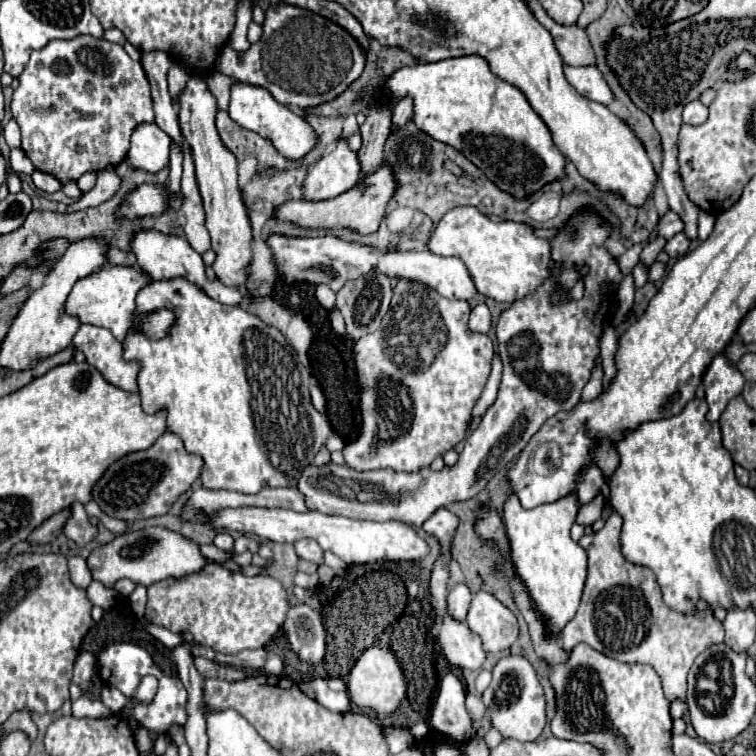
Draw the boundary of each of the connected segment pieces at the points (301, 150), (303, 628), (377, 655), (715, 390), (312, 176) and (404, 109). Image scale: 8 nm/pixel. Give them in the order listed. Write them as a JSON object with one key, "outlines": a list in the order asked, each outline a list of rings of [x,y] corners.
{"outlines":[[[[233,83],[231,85],[231,99],[229,99],[229,117],[241,125],[243,129],[255,131],[261,137],[273,141],[277,151],[287,159],[301,159],[305,157],[317,143],[311,125],[297,113],[293,113],[287,105],[281,105],[273,99],[273,95],[265,87],[249,85],[249,83]]],[[[309,605],[291,607],[287,611],[287,621],[283,631],[291,643],[291,649],[299,655],[301,661],[317,665],[325,655],[325,627],[323,619]]],[[[369,647],[359,661],[355,663],[355,667],[349,673],[349,683],[347,683],[351,701],[359,707],[371,707],[373,711],[377,711],[379,715],[389,715],[393,713],[399,703],[405,699],[405,681],[403,681],[403,673],[397,665],[397,659],[393,655],[391,649],[381,649],[381,647]]],[[[717,355],[713,359],[711,367],[707,369],[707,373],[703,377],[703,387],[705,387],[705,395],[707,395],[707,403],[709,403],[707,419],[711,423],[719,421],[727,403],[733,397],[741,395],[744,385],[745,378],[733,363],[729,363],[729,359],[725,355]]],[[[339,139],[335,149],[319,159],[303,179],[303,199],[323,201],[341,195],[357,185],[359,159],[345,139]]],[[[403,97],[395,103],[395,111],[393,111],[393,127],[399,129],[403,127],[413,115],[413,103],[411,103],[411,97]]]]}

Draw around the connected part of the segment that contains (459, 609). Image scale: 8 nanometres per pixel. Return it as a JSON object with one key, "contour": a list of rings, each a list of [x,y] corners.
{"contour":[[[459,583],[455,585],[451,591],[449,591],[449,597],[447,597],[447,609],[449,609],[449,615],[453,619],[459,619],[461,623],[465,621],[465,615],[469,611],[469,603],[471,603],[471,591],[467,589],[467,585]]]}

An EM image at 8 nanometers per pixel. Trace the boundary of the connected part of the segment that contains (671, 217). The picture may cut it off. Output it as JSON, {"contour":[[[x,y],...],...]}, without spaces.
{"contour":[[[667,211],[663,217],[659,217],[659,221],[657,221],[657,235],[665,237],[665,239],[671,239],[679,231],[683,231],[683,221],[679,219],[679,215],[675,215],[673,211]]]}

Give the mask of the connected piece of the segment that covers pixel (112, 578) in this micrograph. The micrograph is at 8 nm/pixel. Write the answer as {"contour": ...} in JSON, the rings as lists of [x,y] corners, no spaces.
{"contour":[[[145,527],[139,531],[127,531],[123,535],[117,535],[111,543],[97,547],[87,559],[87,567],[91,569],[93,579],[105,583],[107,587],[113,587],[115,581],[123,577],[131,579],[137,585],[149,587],[151,583],[167,577],[191,575],[195,571],[201,571],[205,565],[207,559],[201,555],[195,541],[165,527]]]}

